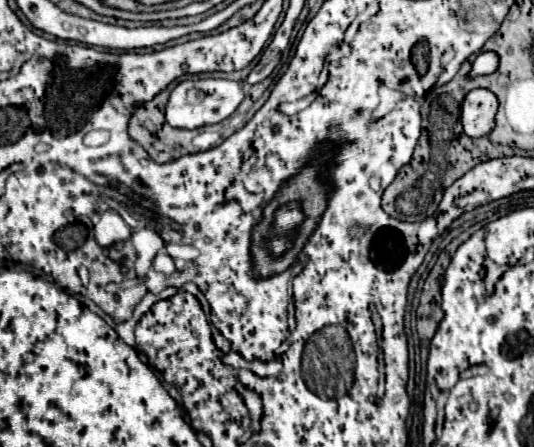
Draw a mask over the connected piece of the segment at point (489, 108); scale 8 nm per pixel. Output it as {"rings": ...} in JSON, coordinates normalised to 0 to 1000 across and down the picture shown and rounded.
{"rings":[[[884,201],[865,228],[865,277],[880,304],[899,304],[925,286],[933,224],[918,201]]]}

